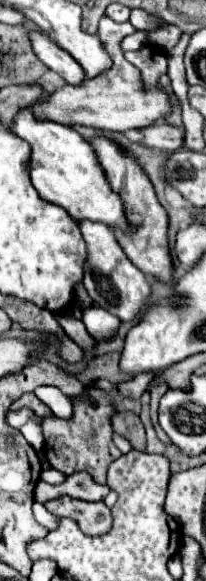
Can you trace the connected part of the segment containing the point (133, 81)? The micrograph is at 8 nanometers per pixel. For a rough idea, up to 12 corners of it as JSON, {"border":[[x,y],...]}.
{"border":[[100,20],[112,68],[32,104],[38,120],[124,132],[172,110],[146,92],[120,40],[130,22]]}

